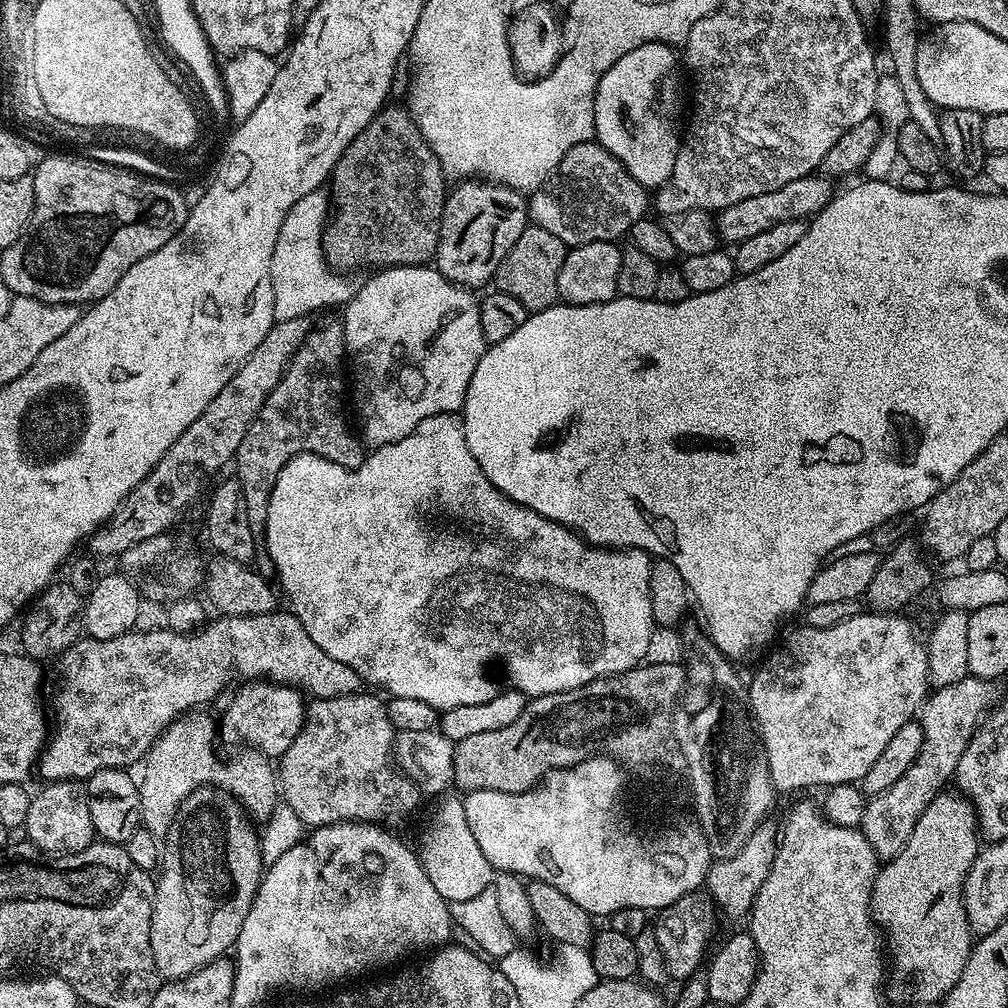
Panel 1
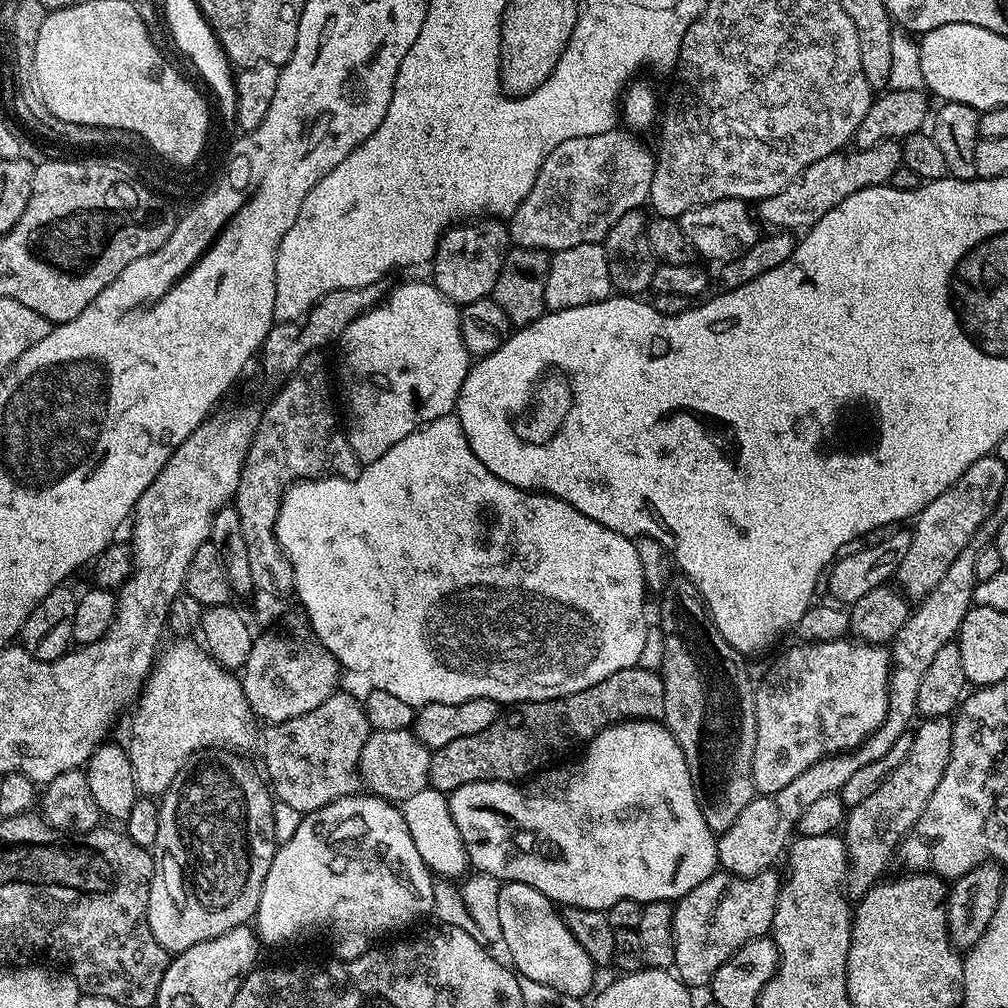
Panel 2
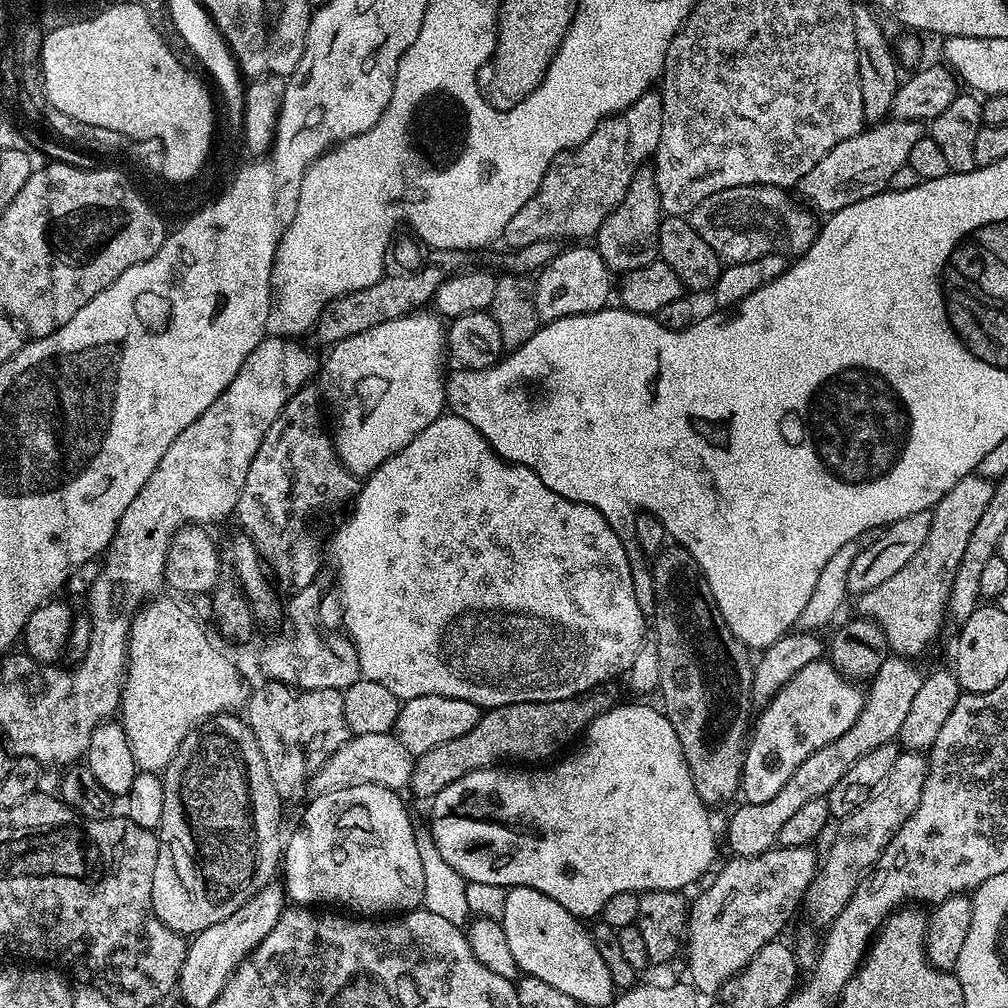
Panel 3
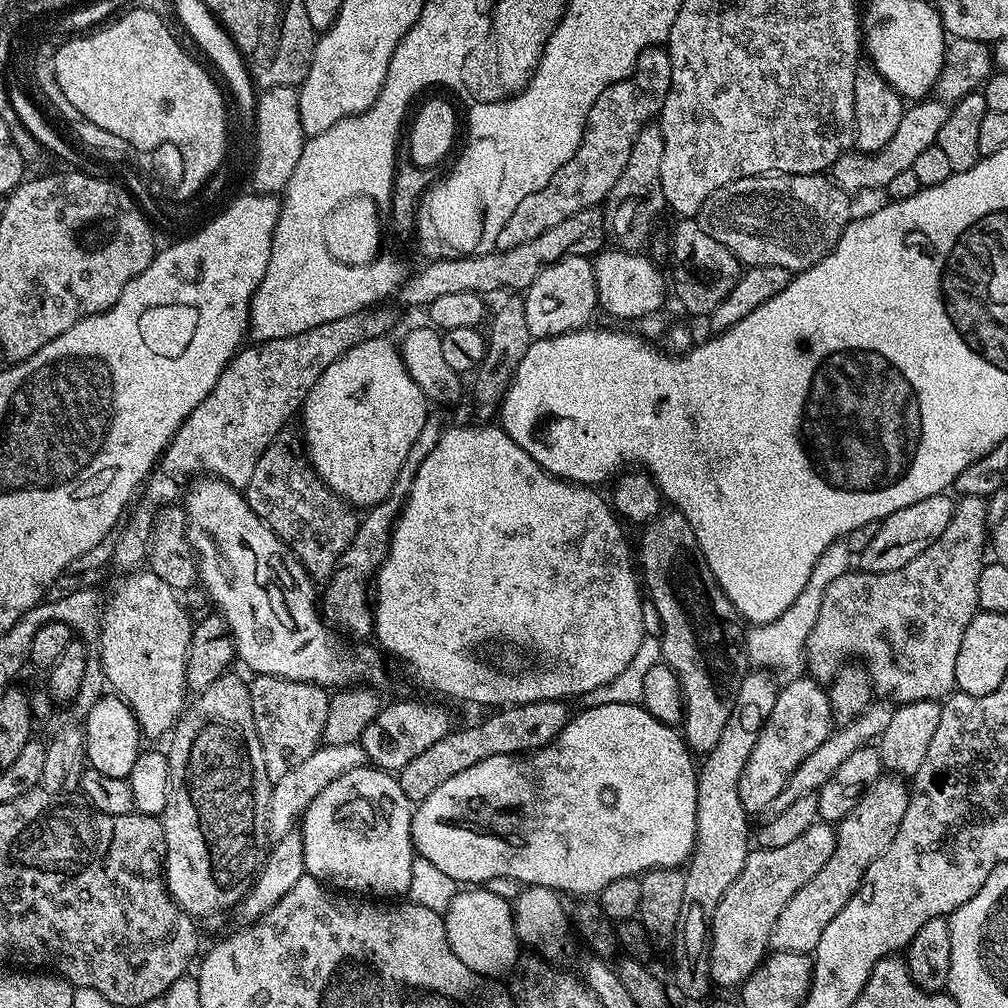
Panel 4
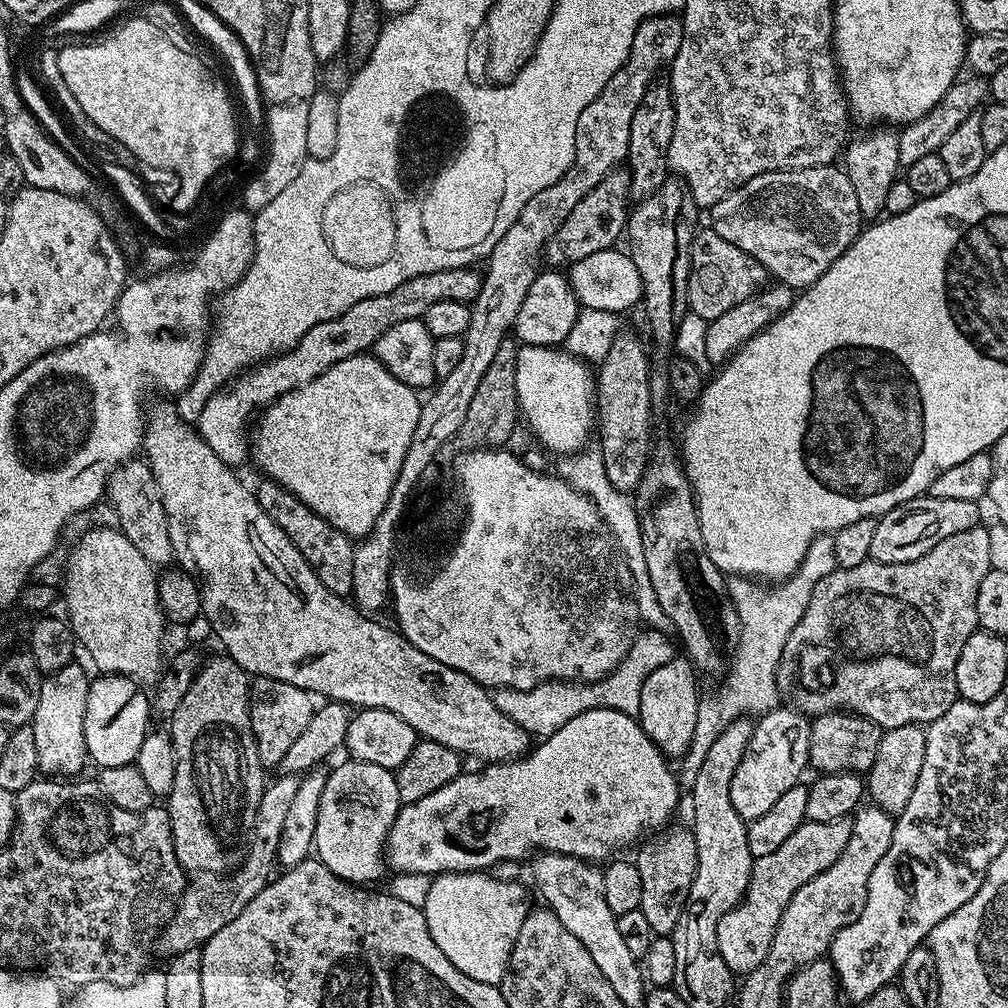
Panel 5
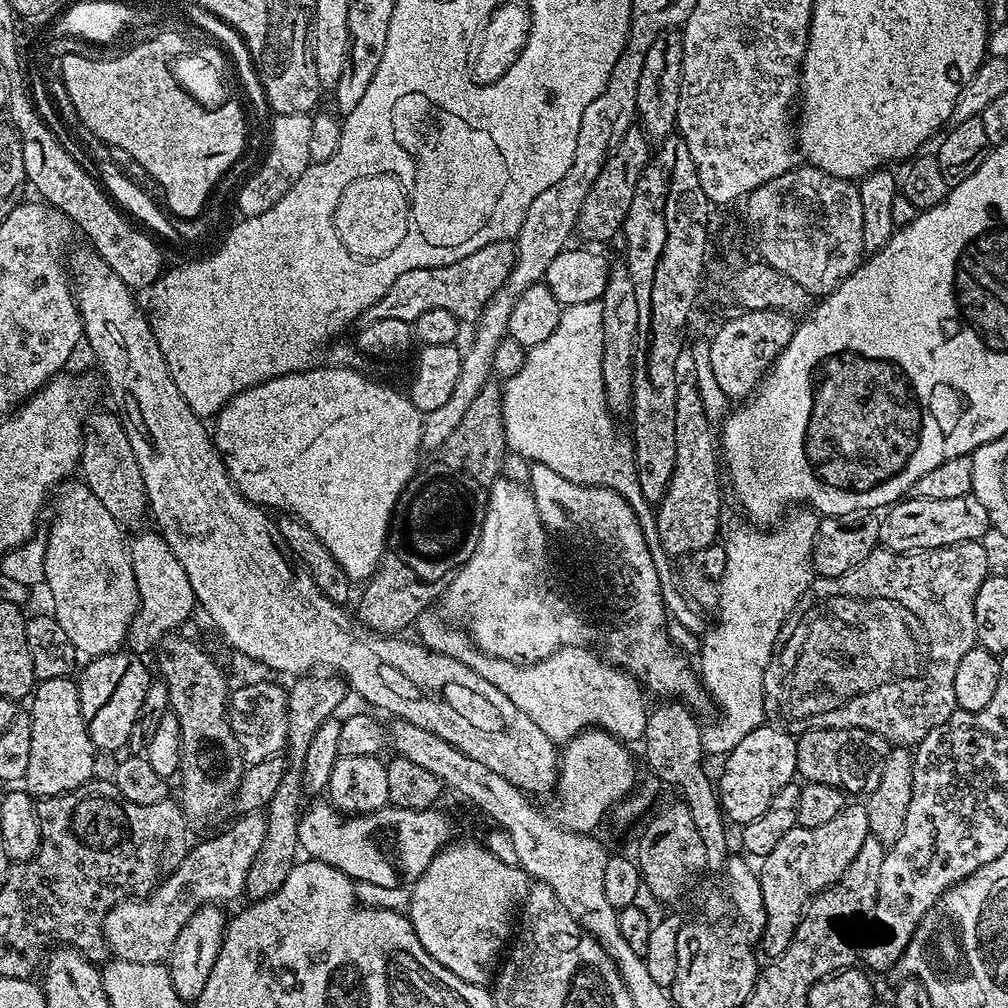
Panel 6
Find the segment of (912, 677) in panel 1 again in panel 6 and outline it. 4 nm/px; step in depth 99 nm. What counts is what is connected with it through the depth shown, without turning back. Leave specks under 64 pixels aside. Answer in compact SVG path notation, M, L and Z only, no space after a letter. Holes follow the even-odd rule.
M761 726L746 734L746 738L742 738L742 742L738 742L738 746L723 757L722 764L724 769L720 772L720 780L718 778L721 811L736 826L754 822L754 818L758 818L766 806L770 806L774 794L797 779L796 736L783 728Z

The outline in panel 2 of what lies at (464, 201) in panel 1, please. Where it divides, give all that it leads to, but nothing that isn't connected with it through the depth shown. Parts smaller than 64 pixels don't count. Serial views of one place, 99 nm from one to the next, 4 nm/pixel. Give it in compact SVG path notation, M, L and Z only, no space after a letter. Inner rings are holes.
M480 218L475 222L461 222L449 228L436 245L436 256L430 262L431 283L457 306L491 297L509 244L508 225L499 219Z

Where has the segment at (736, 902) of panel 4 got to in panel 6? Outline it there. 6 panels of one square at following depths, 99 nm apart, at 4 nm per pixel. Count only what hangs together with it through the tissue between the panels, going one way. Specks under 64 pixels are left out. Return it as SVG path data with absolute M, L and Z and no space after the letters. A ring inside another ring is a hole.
M848 802L842 810L838 810L838 815L831 822L826 822L823 826L792 828L790 834L785 834L782 842L778 842L778 846L774 846L774 850L770 850L770 854L759 861L758 875L764 903L762 935L764 935L764 952L768 958L781 956L786 946L790 946L794 938L794 930L798 930L798 922L804 916L804 909L807 908L808 903L819 892L840 881L842 874L846 874L850 862L854 862L858 850L862 850L862 842L866 842L869 832L870 823L865 805L860 802Z

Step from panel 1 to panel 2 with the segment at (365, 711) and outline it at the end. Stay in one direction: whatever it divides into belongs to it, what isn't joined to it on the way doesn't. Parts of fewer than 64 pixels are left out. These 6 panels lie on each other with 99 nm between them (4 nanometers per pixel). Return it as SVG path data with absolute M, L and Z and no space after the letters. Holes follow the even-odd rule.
M336 691L322 702L322 706L314 706L308 714L263 729L263 771L270 781L271 791L279 803L294 806L294 810L301 814L361 791L358 769L362 748L370 735L370 725L365 705L344 691Z

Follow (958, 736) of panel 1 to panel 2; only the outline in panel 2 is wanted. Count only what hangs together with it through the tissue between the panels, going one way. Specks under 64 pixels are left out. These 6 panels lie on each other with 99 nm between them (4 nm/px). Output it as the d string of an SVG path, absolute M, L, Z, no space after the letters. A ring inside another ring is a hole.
M921 719L912 732L912 745L910 754L906 754L906 762L894 769L882 786L870 794L870 798L847 809L842 839L848 851L846 892L849 897L863 896L887 873L884 871L888 863L894 860L894 849L916 825L922 810L926 810L926 802L930 802L930 794L934 794L938 782L942 782L942 774L946 774L946 762L950 762L951 745L951 719Z

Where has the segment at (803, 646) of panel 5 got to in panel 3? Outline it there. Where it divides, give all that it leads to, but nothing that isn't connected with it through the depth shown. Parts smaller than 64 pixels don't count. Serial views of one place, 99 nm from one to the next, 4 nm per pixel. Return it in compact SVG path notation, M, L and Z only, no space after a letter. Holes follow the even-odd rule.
M973 474L962 478L931 509L932 521L930 534L922 542L922 550L898 570L898 574L886 578L882 586L866 590L855 601L861 617L874 620L886 634L889 649L908 650L904 648L928 648L936 640L936 635L944 628L944 616L949 615L948 599L958 570L962 554L966 551L966 542L982 510L990 503L993 481L985 476Z

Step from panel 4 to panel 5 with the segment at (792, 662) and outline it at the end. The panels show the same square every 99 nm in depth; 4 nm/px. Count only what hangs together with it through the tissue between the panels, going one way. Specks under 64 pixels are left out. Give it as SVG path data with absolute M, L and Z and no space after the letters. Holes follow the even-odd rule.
M825 534L816 537L808 545L806 558L801 562L799 570L787 580L771 586L765 586L752 578L732 578L727 581L728 599L736 607L740 623L740 641L723 677L725 680L720 693L713 700L701 699L698 706L698 722L693 740L679 761L680 768L678 764L681 789L692 789L694 778L698 778L698 769L706 759L710 746L718 742L718 736L722 734L722 730L726 730L726 726L730 726L730 722L751 717L751 712L770 712L781 703L780 692L776 689L776 667L782 658L786 638L790 638L794 626L798 626L802 614L806 614L806 606L810 606L810 594L814 594L814 586L818 586L818 582L822 582L826 574L836 571L837 567L832 536Z

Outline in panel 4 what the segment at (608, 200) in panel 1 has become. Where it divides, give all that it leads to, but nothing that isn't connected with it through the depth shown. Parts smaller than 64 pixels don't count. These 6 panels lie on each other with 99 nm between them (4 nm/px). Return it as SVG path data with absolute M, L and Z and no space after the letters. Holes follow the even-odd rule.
M653 46L641 52L635 70L625 80L617 80L598 94L594 106L590 106L588 111L582 142L574 158L570 158L570 162L566 162L566 166L562 166L562 170L558 170L542 190L518 202L518 210L514 210L506 226L502 226L498 233L496 248L522 246L522 242L546 234L550 226L558 226L558 222L578 214L580 210L603 205L630 158L634 140L647 124L659 117L666 94L670 94L668 50L664 46Z

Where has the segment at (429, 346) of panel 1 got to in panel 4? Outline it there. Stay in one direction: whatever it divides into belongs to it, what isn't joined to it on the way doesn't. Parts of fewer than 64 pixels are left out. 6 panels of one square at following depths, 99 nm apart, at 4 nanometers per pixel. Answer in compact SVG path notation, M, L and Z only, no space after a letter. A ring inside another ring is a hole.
M379 336L373 340L363 340L358 346L346 350L342 358L326 366L322 378L314 382L302 405L302 447L313 472L326 487L360 510L371 508L390 494L398 478L398 470L402 470L406 454L410 454L410 446L414 446L418 434L422 434L422 426L426 426L430 415L428 397L424 396L418 382L406 370L399 347L390 341Z

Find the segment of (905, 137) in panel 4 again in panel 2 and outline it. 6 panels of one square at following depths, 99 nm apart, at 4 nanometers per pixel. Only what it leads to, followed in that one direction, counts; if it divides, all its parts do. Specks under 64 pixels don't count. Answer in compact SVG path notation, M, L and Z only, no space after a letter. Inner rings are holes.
M886 140L872 148L841 150L806 166L789 184L782 186L778 194L767 196L759 201L758 216L761 221L772 224L776 230L807 230L816 224L822 214L829 212L838 202L858 194L863 188L875 188L889 183L896 168L901 167L900 144L895 140Z

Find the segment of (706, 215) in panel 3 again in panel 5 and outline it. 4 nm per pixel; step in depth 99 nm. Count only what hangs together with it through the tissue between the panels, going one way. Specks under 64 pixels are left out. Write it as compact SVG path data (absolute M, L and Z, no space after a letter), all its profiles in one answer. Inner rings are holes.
M823 164L789 172L767 172L750 178L722 198L710 209L710 227L718 236L726 238L765 267L769 277L788 285L793 290L809 288L849 246L862 231L862 217L857 195L843 167Z

